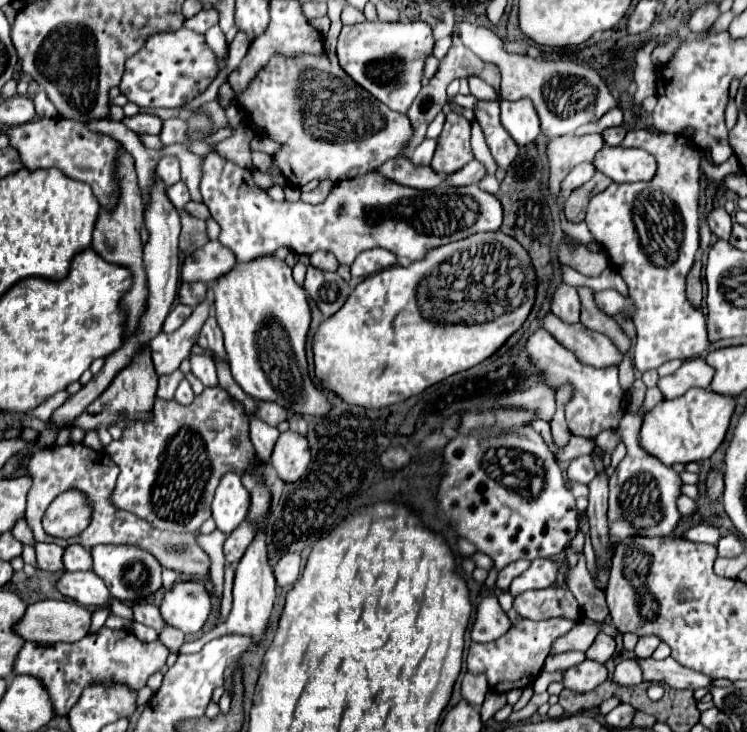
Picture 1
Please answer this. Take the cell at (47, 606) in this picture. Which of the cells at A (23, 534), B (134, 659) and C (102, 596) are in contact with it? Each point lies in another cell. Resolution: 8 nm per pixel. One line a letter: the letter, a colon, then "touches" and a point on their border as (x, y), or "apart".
A: apart
B: touches (57, 642)
C: touches (80, 604)

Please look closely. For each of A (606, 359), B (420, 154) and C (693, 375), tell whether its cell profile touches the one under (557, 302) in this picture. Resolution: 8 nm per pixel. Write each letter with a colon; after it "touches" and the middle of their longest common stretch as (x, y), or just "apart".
A: touches (562, 319)
B: apart
C: apart

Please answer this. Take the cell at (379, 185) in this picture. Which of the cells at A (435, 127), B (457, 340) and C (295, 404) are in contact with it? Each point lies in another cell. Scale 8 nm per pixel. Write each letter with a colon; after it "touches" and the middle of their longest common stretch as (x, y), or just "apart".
A: apart
B: touches (452, 242)
C: touches (255, 258)

